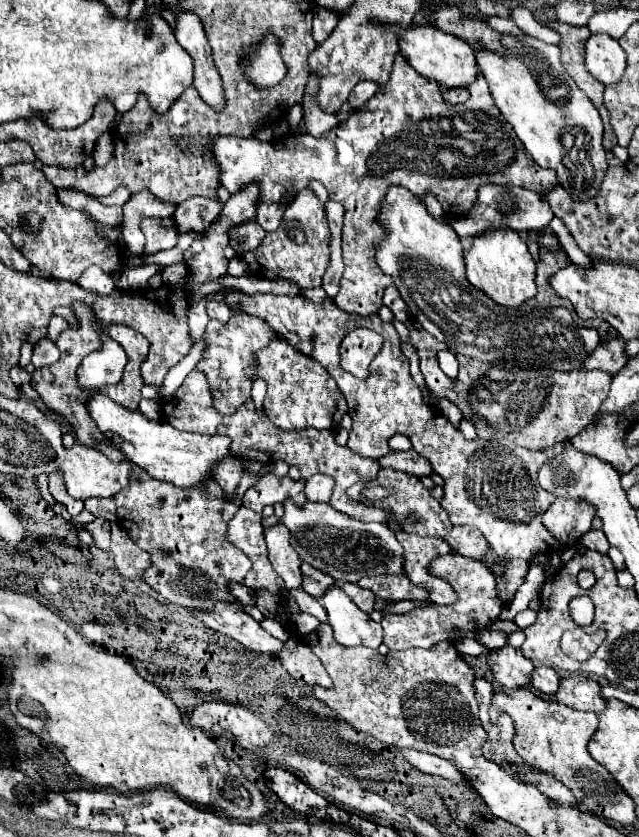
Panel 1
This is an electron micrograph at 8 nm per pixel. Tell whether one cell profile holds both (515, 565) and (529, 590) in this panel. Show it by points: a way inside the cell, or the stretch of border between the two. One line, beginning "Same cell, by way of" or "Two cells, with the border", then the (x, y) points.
Two cells, with the border (506, 605), (514, 600), (516, 591), (522, 585), (530, 570), (531, 563)

